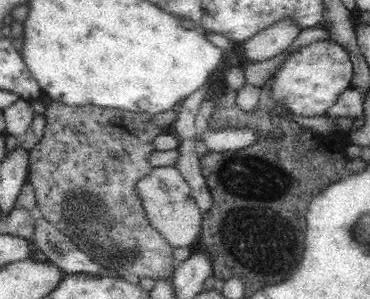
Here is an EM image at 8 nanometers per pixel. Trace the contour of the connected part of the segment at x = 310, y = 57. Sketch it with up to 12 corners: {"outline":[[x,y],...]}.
{"outline":[[332,41],[288,55],[272,95],[300,117],[325,115],[351,87]]}

